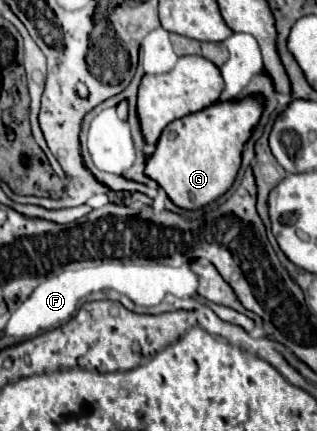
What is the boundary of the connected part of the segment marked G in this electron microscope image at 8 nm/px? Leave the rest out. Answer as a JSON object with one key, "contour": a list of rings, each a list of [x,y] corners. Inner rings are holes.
{"contour":[[[249,96],[239,102],[215,102],[201,112],[171,122],[163,130],[155,152],[147,158],[145,176],[155,180],[169,200],[183,210],[199,210],[211,204],[231,188],[241,166],[243,144],[259,122],[261,110],[263,98]]]}

